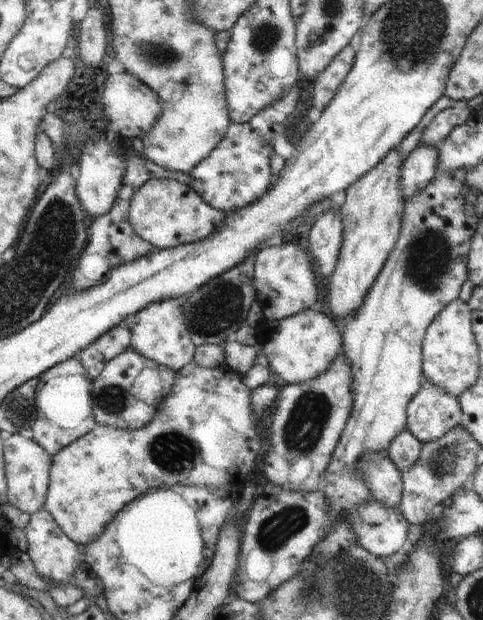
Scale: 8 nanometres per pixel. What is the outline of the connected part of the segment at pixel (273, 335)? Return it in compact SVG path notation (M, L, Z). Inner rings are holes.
M317 307L282 320L263 320L257 325L258 344L263 348L271 372L280 376L287 384L303 384L325 374L335 356L342 353L344 328Z

